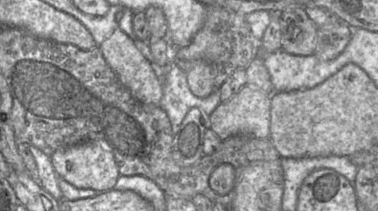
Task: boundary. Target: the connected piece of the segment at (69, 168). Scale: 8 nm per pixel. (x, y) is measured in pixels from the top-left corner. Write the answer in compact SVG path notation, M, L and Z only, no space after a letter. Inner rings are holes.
M91 140L60 149L51 156L57 175L77 188L106 192L120 176L114 154L103 140Z

